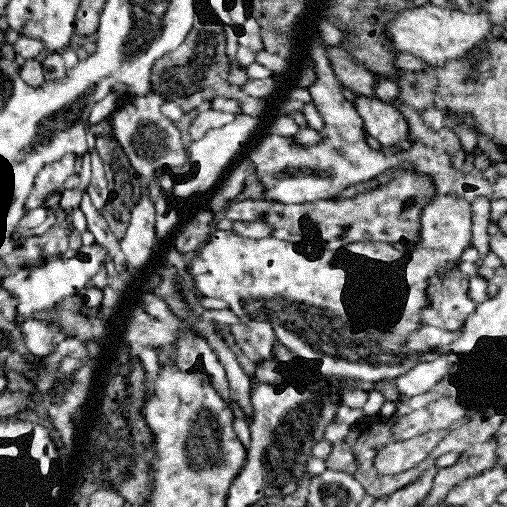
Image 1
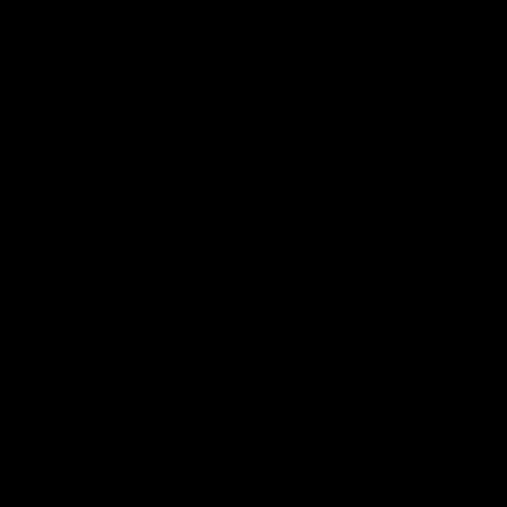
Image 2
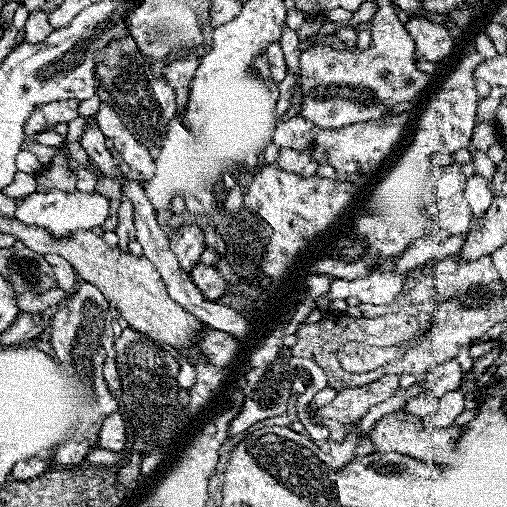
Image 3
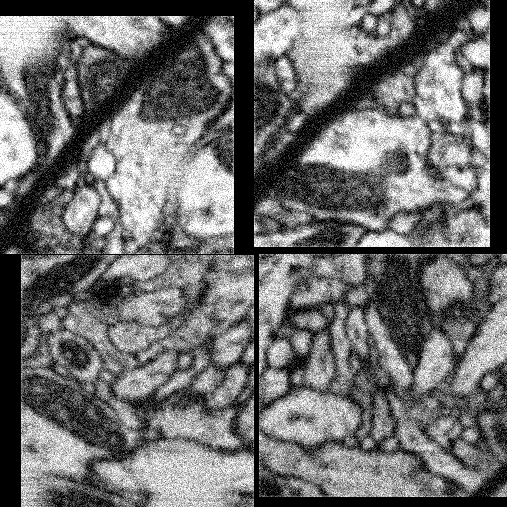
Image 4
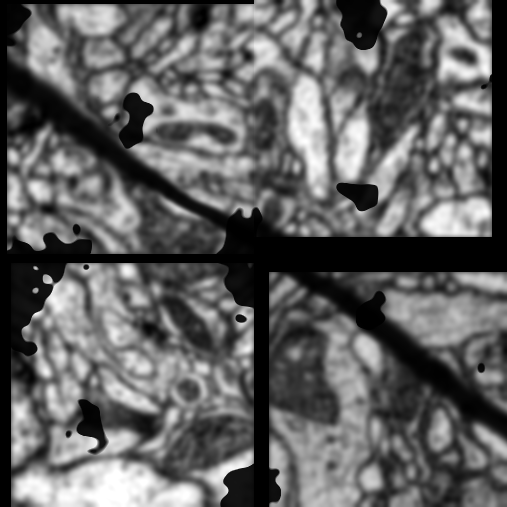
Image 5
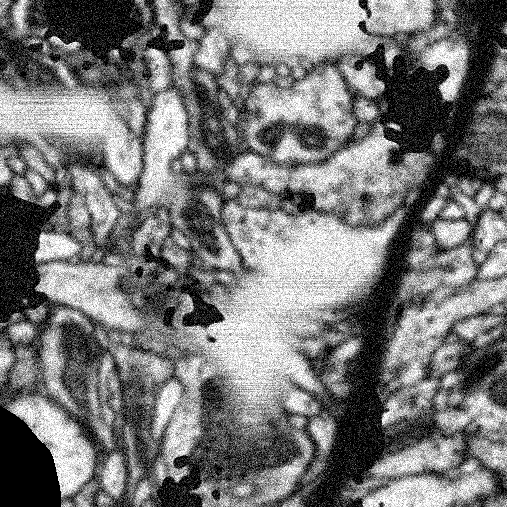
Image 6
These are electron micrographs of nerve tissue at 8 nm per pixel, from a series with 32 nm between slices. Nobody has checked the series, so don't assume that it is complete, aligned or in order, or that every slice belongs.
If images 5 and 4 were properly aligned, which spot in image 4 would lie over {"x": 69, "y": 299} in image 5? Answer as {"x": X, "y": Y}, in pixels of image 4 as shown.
{"x": 227, "y": 286}

